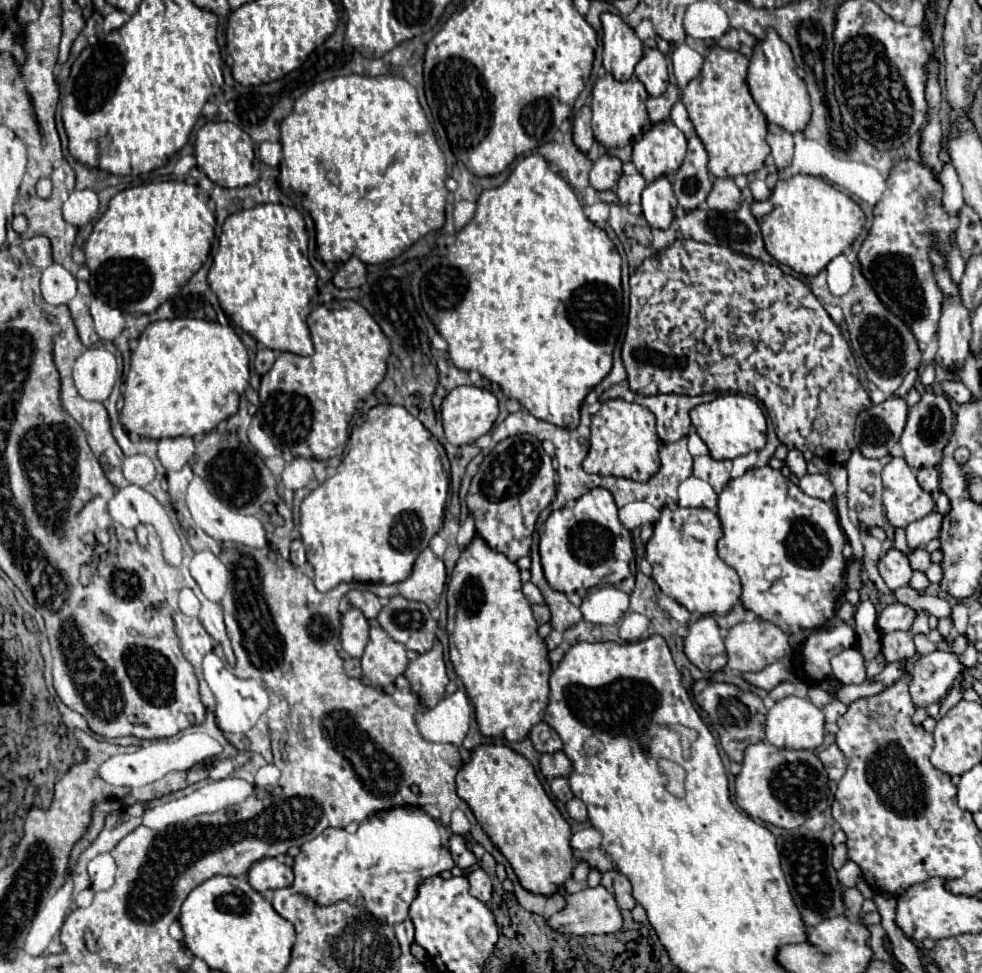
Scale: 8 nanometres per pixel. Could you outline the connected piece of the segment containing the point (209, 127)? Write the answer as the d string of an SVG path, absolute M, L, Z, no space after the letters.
M207 122L195 137L195 158L197 168L201 168L211 182L223 188L249 186L259 180L259 162L255 160L253 142L239 126L231 122Z

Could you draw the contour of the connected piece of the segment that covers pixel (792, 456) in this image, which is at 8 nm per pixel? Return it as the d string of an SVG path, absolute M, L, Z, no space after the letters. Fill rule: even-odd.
M789 450L787 458L785 458L785 464L789 466L789 470L791 470L797 478L801 478L801 476L807 474L807 464L805 464L805 458L803 458L803 454L801 454L799 450Z

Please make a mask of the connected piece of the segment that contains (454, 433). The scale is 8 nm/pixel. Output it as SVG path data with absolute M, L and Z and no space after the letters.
M457 386L453 388L441 406L441 420L443 420L443 430L447 440L453 446L465 446L465 444L473 444L479 436L487 434L491 430L491 426L497 420L497 398L485 390L485 388L477 388L477 386Z

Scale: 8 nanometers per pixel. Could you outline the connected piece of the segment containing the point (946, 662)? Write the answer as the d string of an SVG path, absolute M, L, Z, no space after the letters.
M935 650L927 656L921 656L911 670L913 680L909 682L909 692L913 702L919 708L931 702L941 702L963 670L965 666L959 662L959 654L955 652Z

